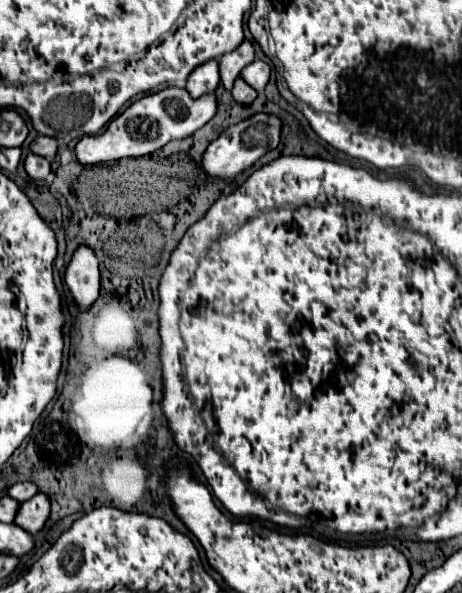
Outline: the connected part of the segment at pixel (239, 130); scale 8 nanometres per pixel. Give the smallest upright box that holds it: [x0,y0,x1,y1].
[202,113,282,179]

